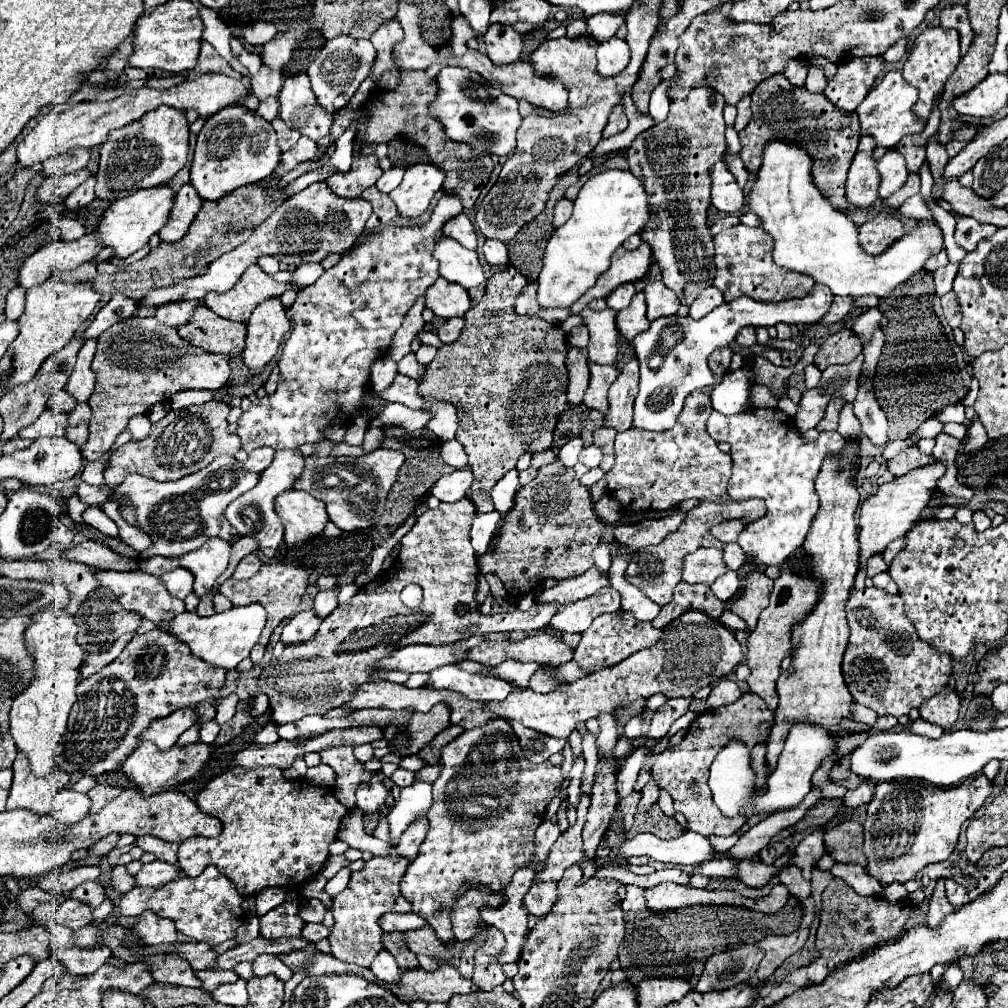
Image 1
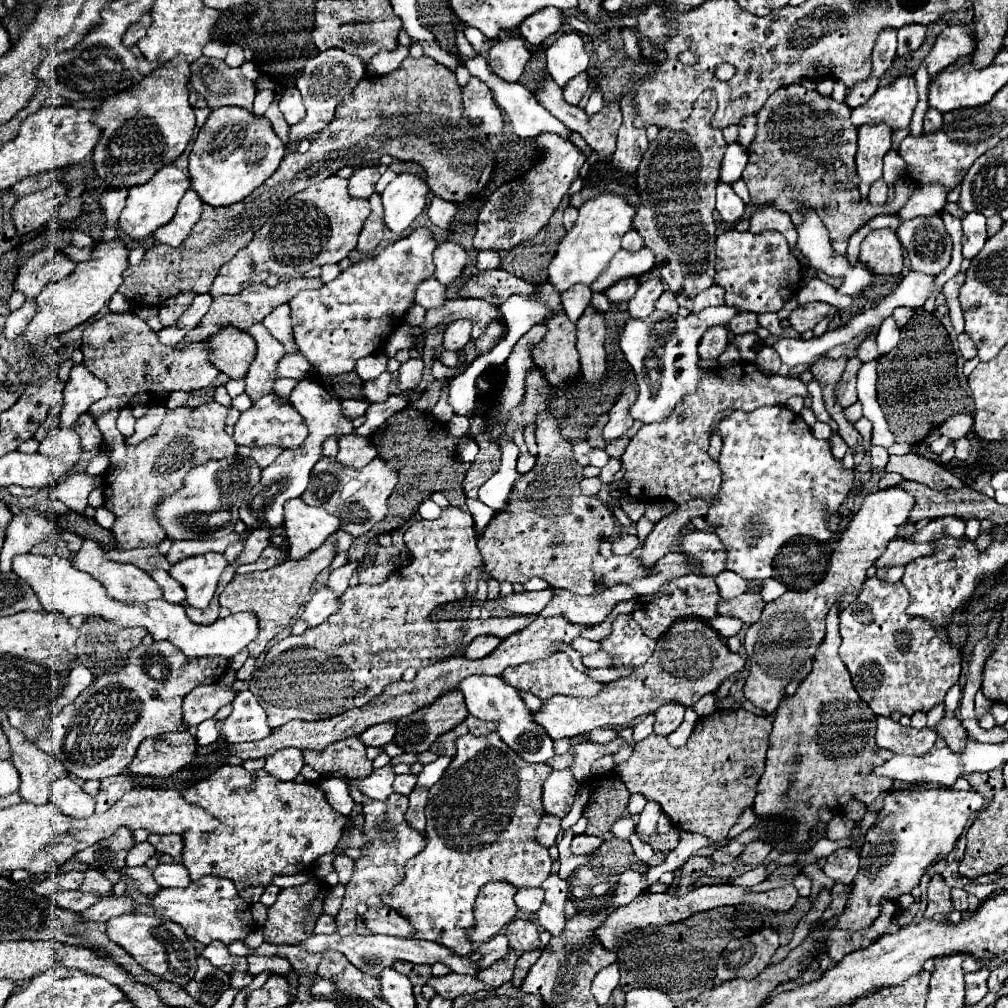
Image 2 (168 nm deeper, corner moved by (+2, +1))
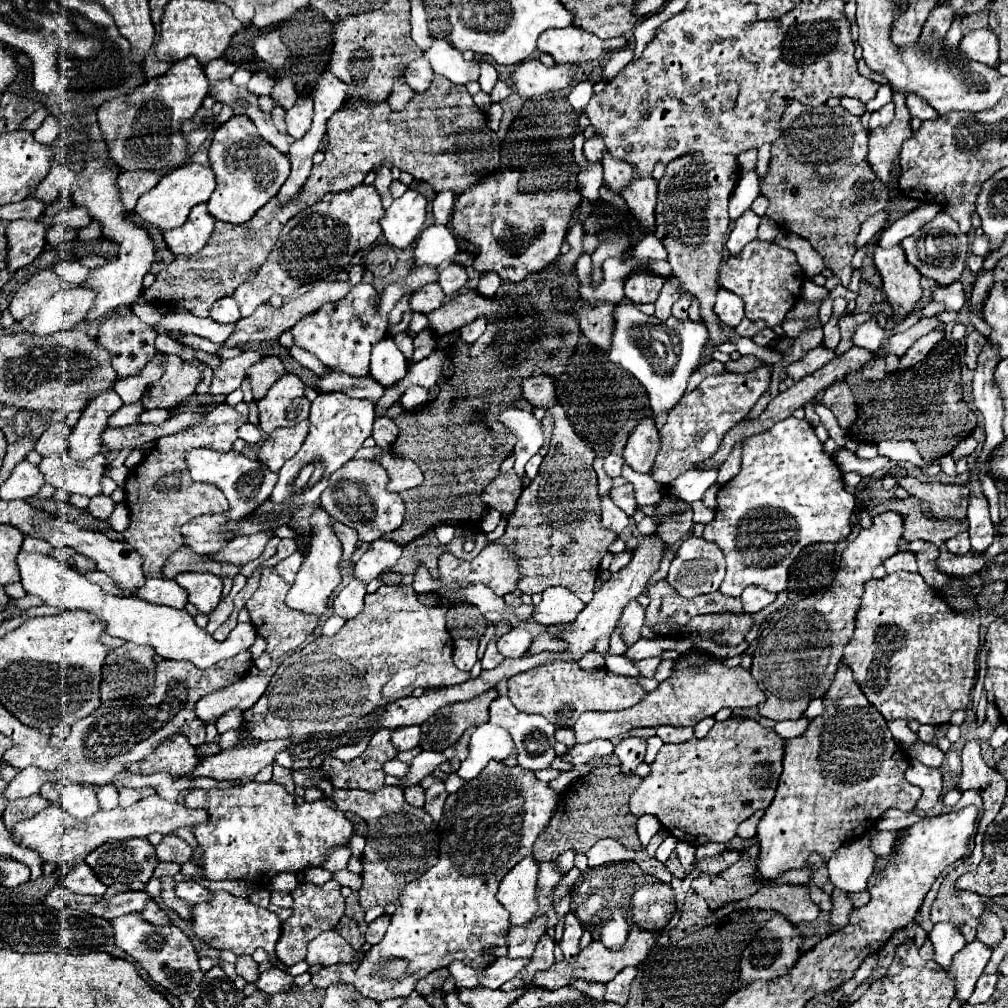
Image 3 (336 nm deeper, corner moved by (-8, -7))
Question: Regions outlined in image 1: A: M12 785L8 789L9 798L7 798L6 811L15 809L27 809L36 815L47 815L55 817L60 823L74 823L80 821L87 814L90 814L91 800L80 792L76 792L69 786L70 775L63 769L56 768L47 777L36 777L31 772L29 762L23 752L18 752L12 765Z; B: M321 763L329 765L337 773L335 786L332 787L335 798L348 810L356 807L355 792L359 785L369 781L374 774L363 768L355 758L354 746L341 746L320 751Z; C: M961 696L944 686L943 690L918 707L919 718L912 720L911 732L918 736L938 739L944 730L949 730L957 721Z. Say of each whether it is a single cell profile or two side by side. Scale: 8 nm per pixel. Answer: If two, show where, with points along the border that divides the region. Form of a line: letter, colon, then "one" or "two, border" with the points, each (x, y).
A: two, border (68, 786), (61, 788), (53, 796), (50, 813)
B: one
C: two, border (919, 716), (931, 723), (938, 724), (943, 730)

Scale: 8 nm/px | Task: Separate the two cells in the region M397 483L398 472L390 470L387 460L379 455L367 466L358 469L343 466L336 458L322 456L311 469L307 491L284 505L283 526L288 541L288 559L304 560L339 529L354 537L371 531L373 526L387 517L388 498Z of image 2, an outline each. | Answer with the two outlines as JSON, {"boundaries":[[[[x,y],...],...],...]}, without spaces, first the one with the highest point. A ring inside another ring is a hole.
{"boundaries":[[[[322,456],[313,466],[307,491],[300,497],[309,506],[325,508],[341,520],[341,530],[354,537],[361,536],[384,520],[388,514],[388,498],[395,491],[398,472],[390,470],[387,460],[376,456],[363,468],[351,468],[337,462],[336,458]]],[[[296,497],[285,502],[283,526],[288,541],[288,559],[298,561],[325,543],[330,534],[336,533],[341,520],[325,508],[309,506]]]]}

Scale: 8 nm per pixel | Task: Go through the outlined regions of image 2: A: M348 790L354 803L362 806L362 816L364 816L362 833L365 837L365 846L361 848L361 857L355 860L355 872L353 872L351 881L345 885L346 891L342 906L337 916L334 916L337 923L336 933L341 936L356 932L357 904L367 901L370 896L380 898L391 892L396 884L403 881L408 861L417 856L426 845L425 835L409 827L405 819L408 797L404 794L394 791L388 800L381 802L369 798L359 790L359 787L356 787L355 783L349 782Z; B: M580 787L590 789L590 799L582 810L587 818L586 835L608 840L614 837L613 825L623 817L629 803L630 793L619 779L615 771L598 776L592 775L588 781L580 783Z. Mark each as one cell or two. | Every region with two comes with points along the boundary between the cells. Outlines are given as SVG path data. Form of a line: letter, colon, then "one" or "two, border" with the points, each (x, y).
A: one
B: one

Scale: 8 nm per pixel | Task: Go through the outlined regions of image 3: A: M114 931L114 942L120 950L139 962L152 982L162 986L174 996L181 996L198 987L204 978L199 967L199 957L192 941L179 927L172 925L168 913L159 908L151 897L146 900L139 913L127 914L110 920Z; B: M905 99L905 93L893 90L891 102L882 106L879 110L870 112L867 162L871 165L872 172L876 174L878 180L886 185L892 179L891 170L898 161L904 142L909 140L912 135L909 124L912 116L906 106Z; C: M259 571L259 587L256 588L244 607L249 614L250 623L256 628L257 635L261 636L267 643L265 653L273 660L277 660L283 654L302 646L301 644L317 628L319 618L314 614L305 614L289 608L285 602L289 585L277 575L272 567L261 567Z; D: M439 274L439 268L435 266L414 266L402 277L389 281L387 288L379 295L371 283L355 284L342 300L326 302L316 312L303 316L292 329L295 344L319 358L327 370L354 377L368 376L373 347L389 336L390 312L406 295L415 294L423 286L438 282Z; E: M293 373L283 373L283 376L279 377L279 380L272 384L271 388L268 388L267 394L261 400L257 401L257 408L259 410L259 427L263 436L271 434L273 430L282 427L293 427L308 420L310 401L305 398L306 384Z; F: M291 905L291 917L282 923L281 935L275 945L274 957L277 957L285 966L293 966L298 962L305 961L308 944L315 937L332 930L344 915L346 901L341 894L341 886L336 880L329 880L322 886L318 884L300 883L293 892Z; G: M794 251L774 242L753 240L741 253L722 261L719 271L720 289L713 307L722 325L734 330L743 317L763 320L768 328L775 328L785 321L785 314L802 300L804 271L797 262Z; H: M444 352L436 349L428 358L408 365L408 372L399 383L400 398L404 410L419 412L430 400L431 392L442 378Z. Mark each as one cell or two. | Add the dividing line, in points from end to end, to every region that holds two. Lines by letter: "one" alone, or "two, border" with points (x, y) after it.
A: two, border (139, 913), (148, 923), (171, 925)
B: two, border (892, 101), (895, 111), (891, 121), (870, 131)
C: one
D: one
E: one
F: one
G: two, border (720, 287), (730, 290), (743, 302), (744, 316)
H: two, border (430, 392), (424, 386), (413, 383), (402, 393)

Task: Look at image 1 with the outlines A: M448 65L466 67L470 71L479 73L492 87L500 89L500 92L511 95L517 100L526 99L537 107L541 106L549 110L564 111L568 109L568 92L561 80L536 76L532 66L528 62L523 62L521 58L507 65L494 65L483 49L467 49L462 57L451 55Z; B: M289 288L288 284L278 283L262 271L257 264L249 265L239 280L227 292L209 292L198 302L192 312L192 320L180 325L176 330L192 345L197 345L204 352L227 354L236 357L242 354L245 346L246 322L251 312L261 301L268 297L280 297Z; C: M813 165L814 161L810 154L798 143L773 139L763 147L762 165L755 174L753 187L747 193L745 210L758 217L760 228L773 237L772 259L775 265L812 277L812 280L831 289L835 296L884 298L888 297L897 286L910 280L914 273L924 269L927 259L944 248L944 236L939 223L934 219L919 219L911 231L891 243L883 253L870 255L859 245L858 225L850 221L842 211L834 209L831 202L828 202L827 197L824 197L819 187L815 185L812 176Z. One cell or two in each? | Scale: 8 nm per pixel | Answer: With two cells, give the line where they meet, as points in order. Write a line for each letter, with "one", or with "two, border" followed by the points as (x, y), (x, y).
A: one
B: two, border (202, 302), (220, 316), (244, 323)
C: one

